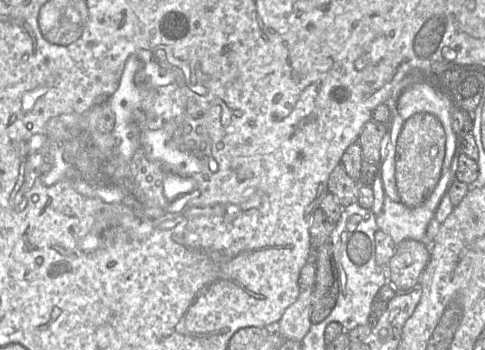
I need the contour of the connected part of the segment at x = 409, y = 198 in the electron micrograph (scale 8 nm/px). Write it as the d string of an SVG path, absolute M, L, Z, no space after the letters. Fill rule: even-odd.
M421 111L403 120L398 113L391 122L395 148L395 180L400 202L409 208L421 206L432 194L442 176L446 133L435 113Z

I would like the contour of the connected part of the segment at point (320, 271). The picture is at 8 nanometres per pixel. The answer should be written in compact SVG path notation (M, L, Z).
M325 243L314 251L312 262L316 268L316 282L310 320L312 324L318 324L331 314L340 290L339 273L331 243Z

